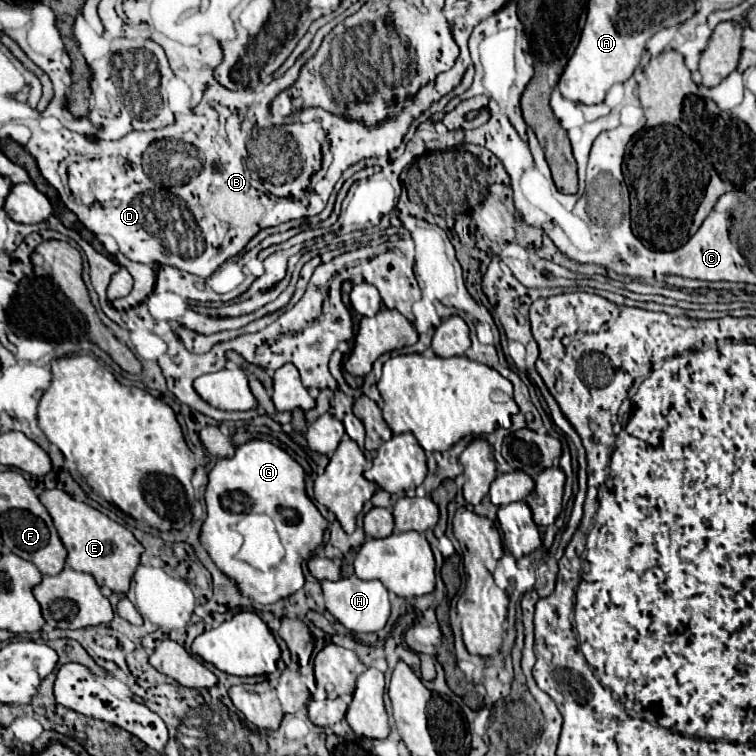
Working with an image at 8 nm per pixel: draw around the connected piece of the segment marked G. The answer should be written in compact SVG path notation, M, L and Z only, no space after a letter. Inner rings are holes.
M252 439L236 447L234 457L222 457L212 467L204 497L206 497L208 517L202 525L200 543L208 551L212 561L228 577L236 579L242 595L262 605L270 605L276 603L278 599L296 593L304 585L302 561L322 543L322 535L328 523L306 495L304 469L284 449L262 439ZM236 491L246 493L246 497L250 497L252 503L250 513L266 513L276 523L278 535L282 537L282 561L272 569L256 569L246 561L240 561L234 553L234 545L226 545L226 529L230 529L230 525L234 525L234 521L242 517L244 509L242 505L238 505L240 507L238 511L232 501L232 493Z

